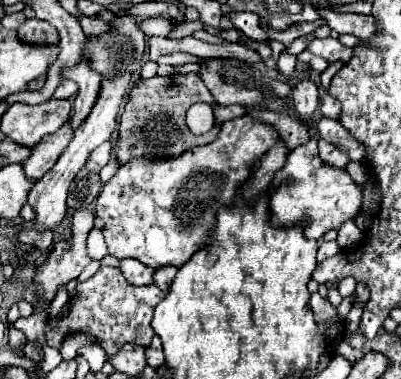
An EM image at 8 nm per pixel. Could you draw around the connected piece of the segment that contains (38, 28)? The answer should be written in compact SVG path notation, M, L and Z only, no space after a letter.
M28 18L20 28L18 28L18 36L24 42L32 42L32 44L40 44L40 42L58 42L58 34L56 28L40 18Z

